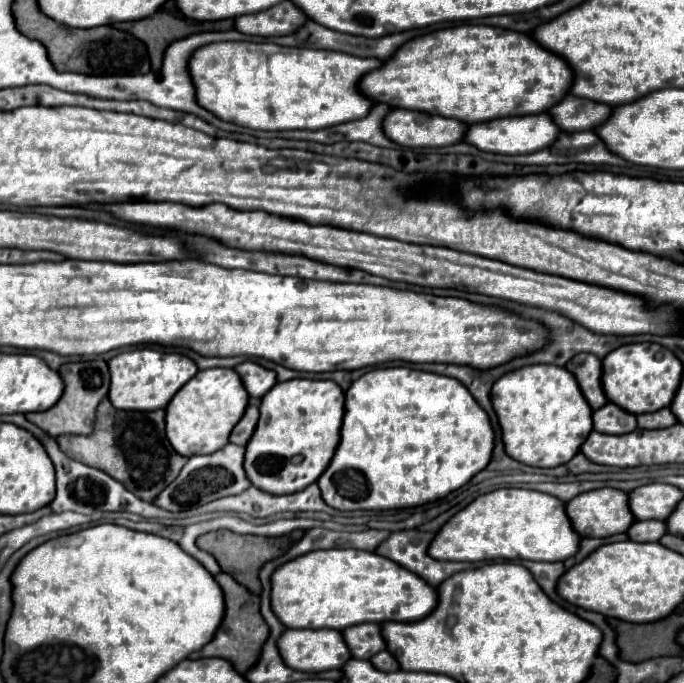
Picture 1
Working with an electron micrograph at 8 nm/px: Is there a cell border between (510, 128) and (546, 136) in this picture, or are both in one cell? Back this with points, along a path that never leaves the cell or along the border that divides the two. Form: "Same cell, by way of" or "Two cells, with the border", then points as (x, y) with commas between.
Same cell, by way of (543, 137)

